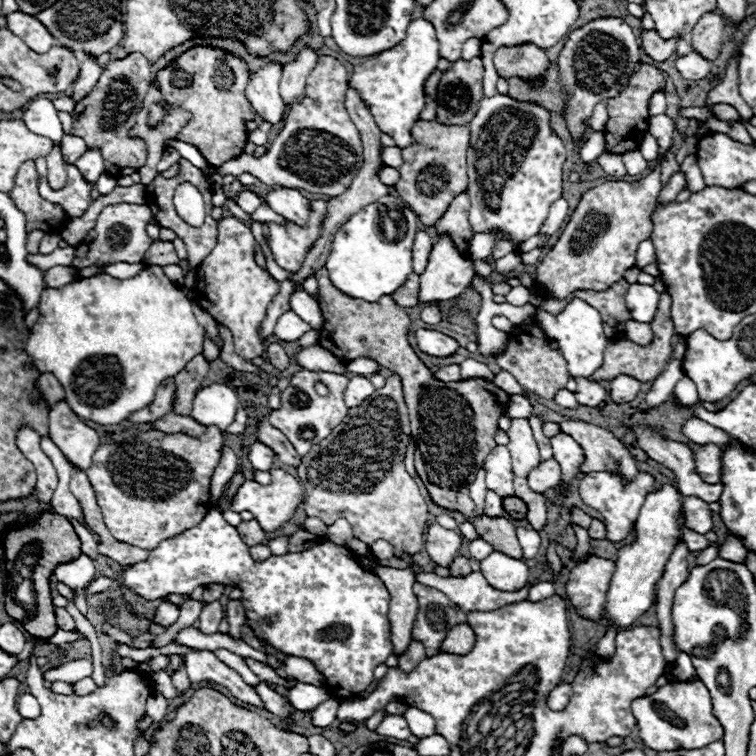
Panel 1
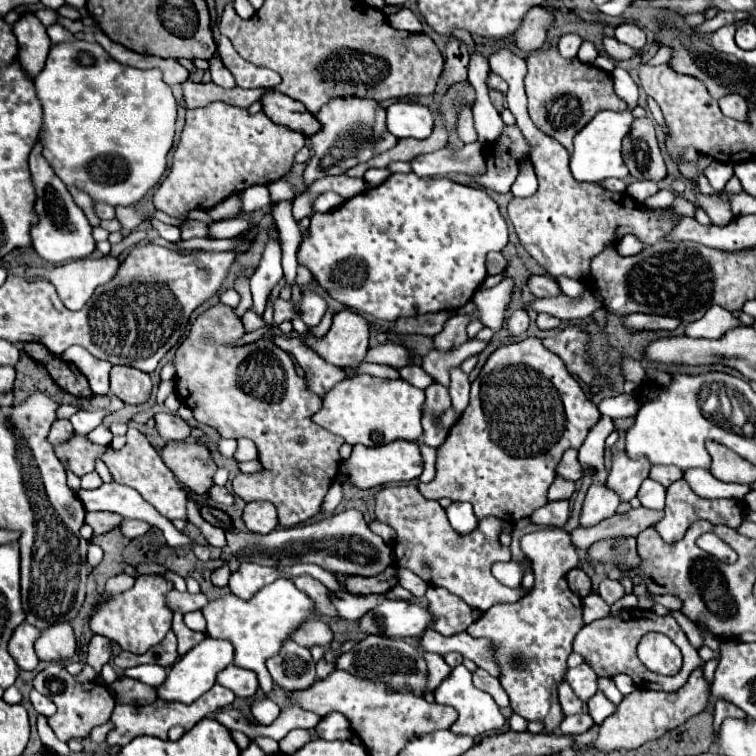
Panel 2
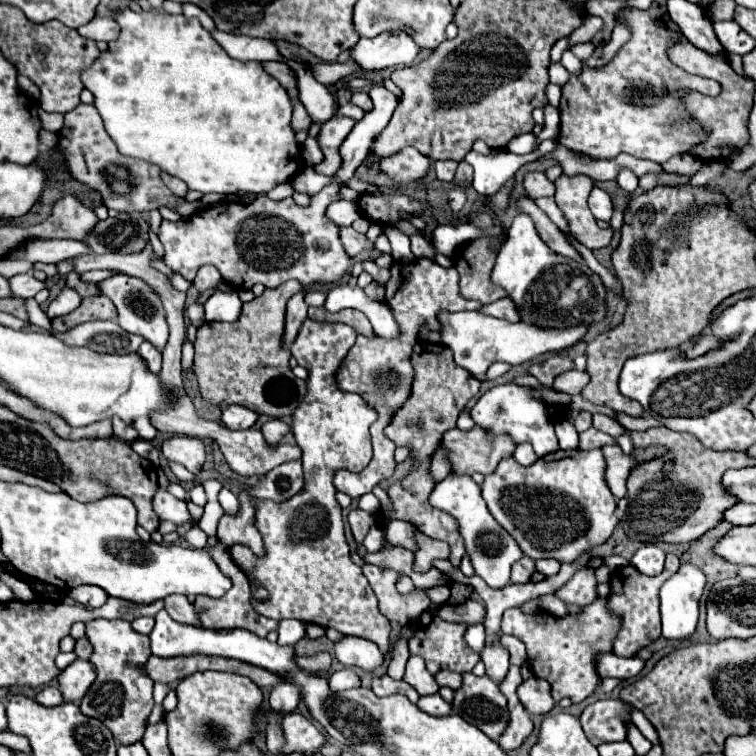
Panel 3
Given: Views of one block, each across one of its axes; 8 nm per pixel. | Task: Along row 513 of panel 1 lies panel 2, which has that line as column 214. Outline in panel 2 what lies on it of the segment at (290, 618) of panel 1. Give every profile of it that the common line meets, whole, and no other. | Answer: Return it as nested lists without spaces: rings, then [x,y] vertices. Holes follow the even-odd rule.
[[[234,194],[234,196],[228,196],[226,200],[222,200],[218,206],[214,206],[210,210],[210,216],[214,222],[218,222],[218,220],[234,218],[238,214],[238,210],[240,210],[240,198],[238,198],[238,194]]]

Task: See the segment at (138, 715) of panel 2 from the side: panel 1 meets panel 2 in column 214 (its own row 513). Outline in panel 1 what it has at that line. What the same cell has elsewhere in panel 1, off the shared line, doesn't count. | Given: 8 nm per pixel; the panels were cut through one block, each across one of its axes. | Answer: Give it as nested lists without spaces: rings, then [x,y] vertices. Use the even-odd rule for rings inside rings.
[[[686,496],[682,500],[682,510],[686,516],[686,526],[698,534],[706,534],[712,530],[712,512],[706,502],[696,496]]]

